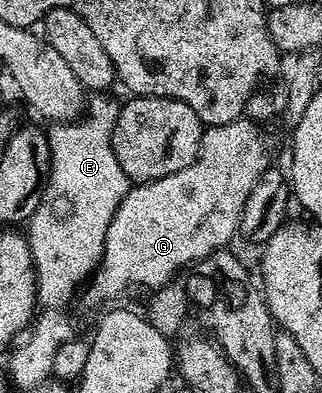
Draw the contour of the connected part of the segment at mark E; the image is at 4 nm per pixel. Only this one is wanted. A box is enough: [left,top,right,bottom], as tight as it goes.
[27,92,131,312]

